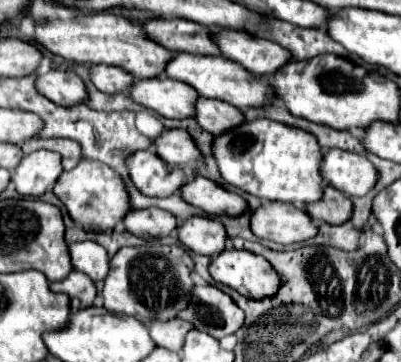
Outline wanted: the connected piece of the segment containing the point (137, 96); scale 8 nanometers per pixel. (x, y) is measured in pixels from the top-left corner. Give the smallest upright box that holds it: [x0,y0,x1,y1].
[129,75,197,119]

